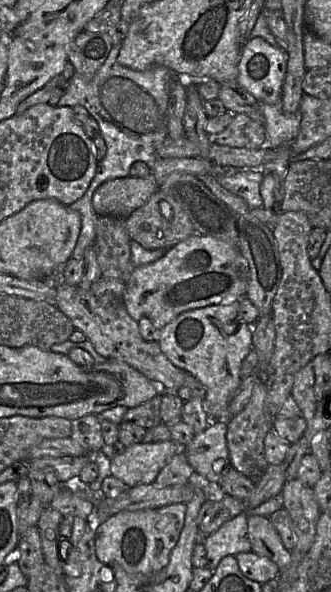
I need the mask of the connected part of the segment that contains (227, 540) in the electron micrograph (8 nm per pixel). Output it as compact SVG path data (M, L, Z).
M245 512L235 516L204 539L207 567L210 570L214 571L225 556L252 551L248 539L247 515Z

